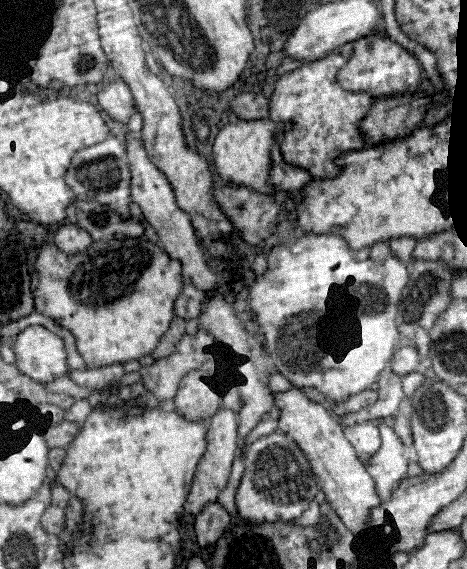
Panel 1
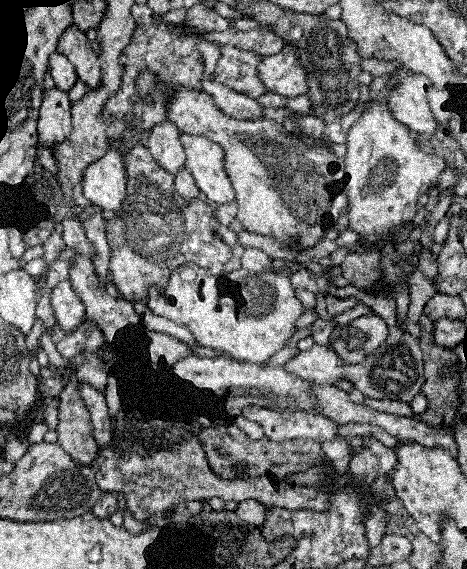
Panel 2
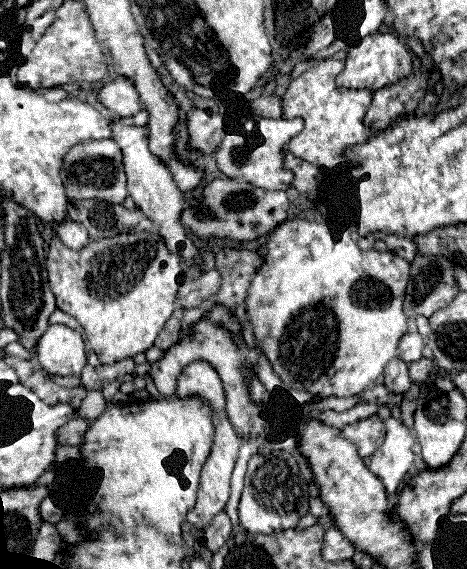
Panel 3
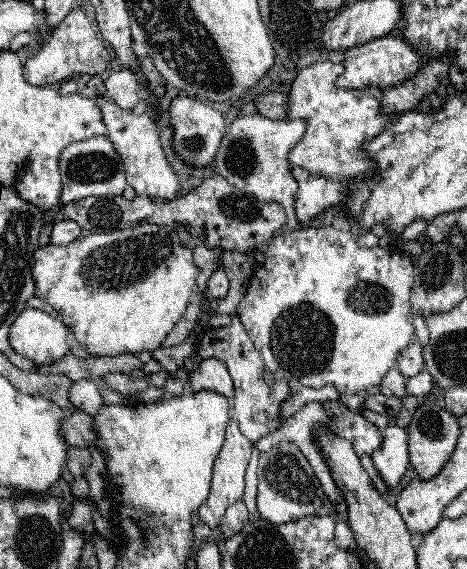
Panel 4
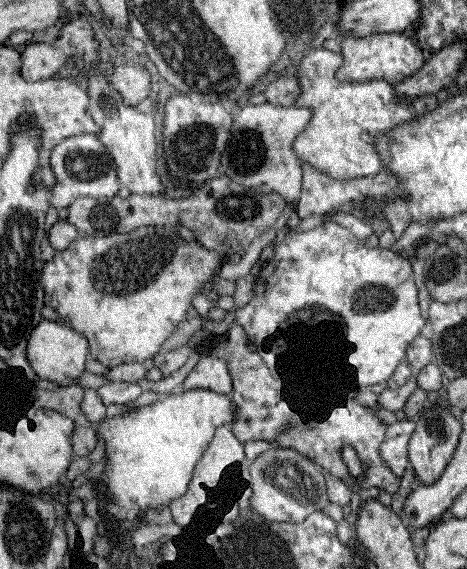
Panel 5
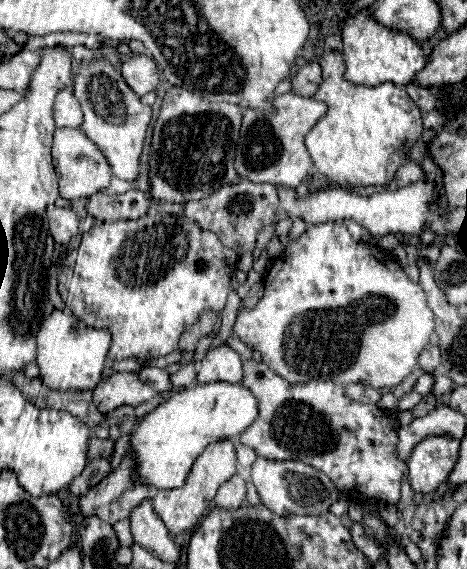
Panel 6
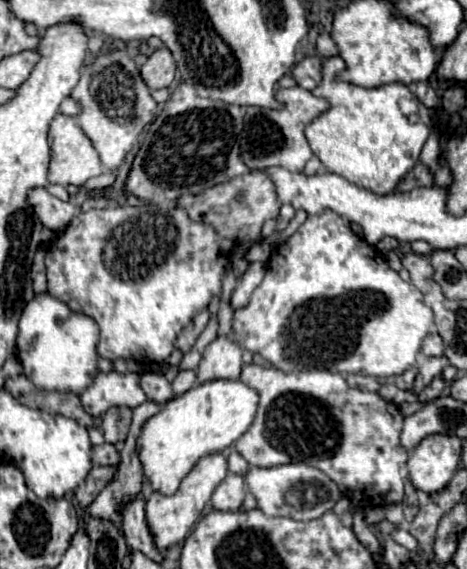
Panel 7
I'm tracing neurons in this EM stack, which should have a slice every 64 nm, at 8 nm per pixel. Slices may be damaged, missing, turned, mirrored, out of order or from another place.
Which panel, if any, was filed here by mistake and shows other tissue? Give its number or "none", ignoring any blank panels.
2

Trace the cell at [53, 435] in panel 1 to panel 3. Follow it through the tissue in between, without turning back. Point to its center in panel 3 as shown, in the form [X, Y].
[73, 432]

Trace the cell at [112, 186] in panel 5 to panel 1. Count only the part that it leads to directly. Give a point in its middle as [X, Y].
[101, 173]

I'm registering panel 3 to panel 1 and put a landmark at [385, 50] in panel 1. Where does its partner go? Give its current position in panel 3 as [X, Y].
[379, 47]

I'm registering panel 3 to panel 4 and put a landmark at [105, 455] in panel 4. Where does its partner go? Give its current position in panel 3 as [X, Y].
[97, 453]

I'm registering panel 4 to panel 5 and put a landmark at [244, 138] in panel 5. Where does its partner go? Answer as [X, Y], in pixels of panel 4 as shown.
[244, 143]

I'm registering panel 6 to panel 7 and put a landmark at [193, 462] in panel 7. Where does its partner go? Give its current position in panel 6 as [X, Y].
[199, 456]

